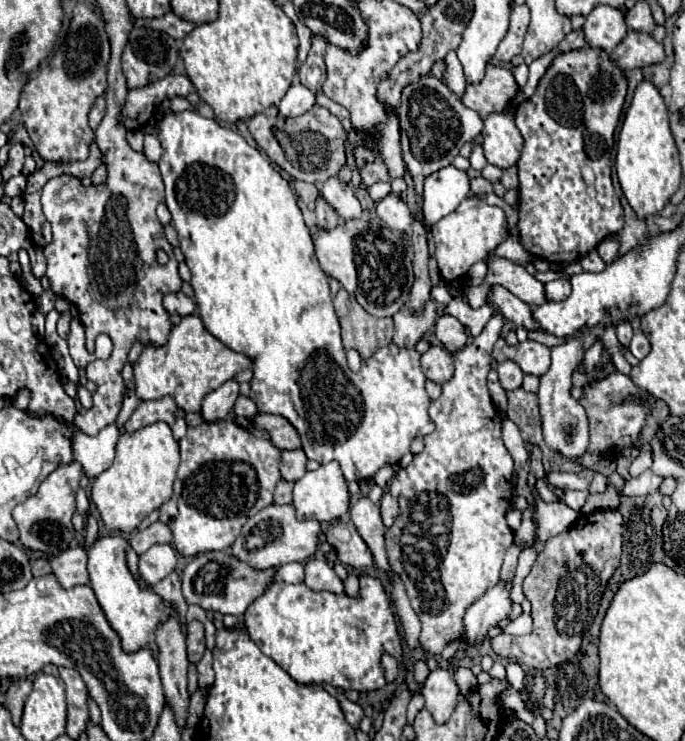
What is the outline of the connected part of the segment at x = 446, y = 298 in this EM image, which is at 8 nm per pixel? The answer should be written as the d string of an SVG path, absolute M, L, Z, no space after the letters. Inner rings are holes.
M435 285L433 289L431 289L431 297L435 299L435 301L439 301L441 305L447 305L453 297L451 297L451 293L447 291L447 287L445 285Z

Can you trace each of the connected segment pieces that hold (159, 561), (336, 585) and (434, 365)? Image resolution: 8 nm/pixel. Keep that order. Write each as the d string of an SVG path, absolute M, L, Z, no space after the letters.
M169 543L153 545L149 551L141 555L141 561L139 561L141 577L149 585L155 585L163 577L167 577L175 567L177 567L177 551Z
M309 559L305 565L305 585L313 591L331 591L345 593L341 579L335 571L321 559Z
M431 345L421 355L421 371L435 383L445 383L453 377L453 355L443 345Z

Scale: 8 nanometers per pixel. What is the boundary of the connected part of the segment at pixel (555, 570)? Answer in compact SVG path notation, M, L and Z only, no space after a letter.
M619 511L581 515L569 531L551 537L523 581L523 593L531 601L533 631L529 635L497 635L491 639L493 651L503 659L517 661L527 671L543 671L571 659L597 615L607 581L619 567L621 545L623 517Z

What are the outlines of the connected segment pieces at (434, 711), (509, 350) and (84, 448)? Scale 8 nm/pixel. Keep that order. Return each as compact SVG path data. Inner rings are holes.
M435 669L429 673L423 685L425 709L433 715L435 723L447 723L455 711L459 699L459 687L447 669Z
M499 339L493 347L493 357L497 363L505 359L513 359L525 373L541 377L549 369L549 347L543 343L527 339L525 343L519 343L515 347L507 345L505 339Z
M107 425L97 435L85 435L75 431L73 435L73 459L83 465L89 479L95 479L101 471L109 469L115 459L115 445L119 439L117 425Z

